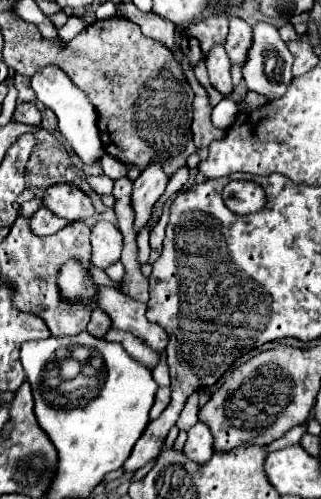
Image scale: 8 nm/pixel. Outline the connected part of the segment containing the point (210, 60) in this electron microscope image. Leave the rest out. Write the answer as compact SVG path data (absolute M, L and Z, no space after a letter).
M215 44L215 48L211 48L211 52L205 56L205 64L207 64L211 84L223 96L227 96L233 90L233 84L231 84L231 60L227 56L225 46Z

